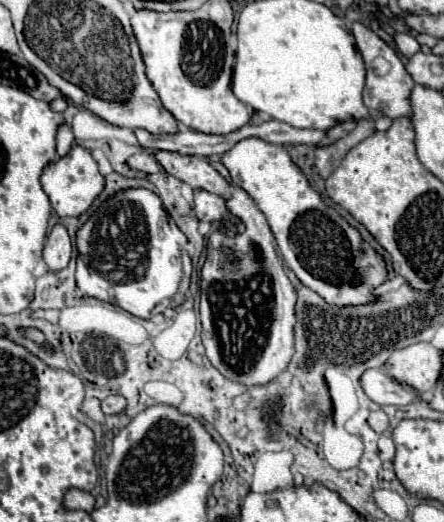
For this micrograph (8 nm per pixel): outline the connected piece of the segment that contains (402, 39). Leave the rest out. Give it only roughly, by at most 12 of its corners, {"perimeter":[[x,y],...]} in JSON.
{"perimeter":[[394,33],[398,51],[412,57],[420,51],[410,33]]}

